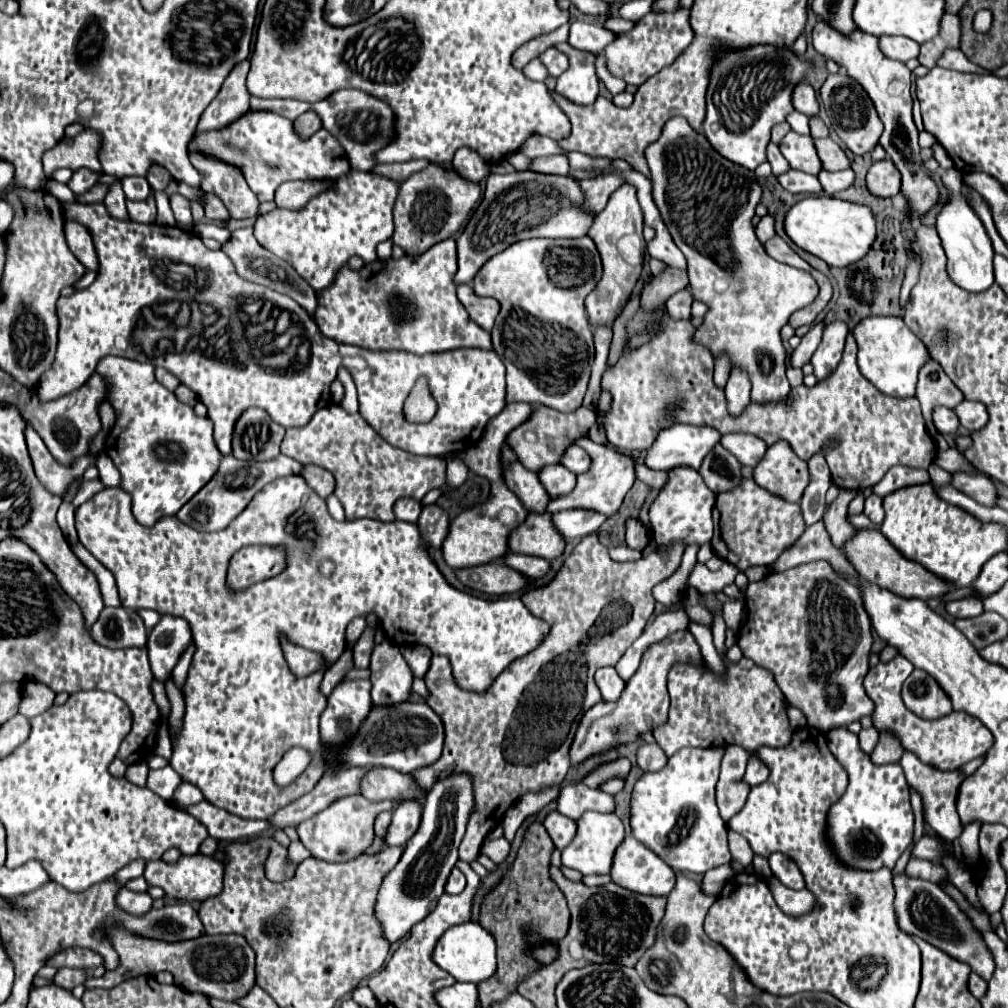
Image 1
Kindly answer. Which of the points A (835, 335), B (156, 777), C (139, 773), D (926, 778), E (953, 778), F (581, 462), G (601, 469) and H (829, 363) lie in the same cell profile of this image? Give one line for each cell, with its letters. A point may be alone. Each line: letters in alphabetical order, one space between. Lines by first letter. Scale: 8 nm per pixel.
A H
B
C
D E
F
G

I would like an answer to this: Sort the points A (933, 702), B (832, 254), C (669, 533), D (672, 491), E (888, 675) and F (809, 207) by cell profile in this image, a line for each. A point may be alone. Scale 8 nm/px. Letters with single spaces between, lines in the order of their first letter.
A
B F
C D
E

